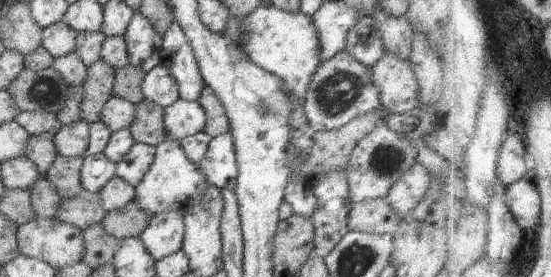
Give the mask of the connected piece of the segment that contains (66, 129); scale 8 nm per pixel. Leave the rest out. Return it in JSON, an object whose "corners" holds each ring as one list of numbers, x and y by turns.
{"corners":[[84,120,61,126,53,136,58,154,64,157,83,157,89,144,90,125]]}

